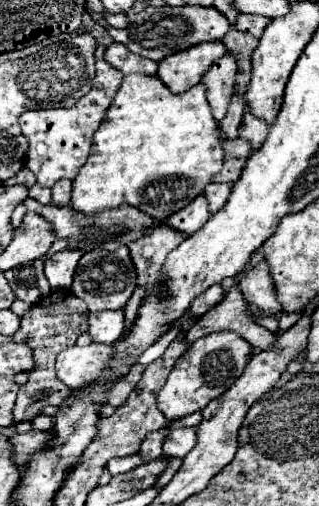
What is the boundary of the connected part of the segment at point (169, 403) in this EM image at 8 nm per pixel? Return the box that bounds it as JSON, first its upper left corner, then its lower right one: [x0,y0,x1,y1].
[157,332,253,420]

